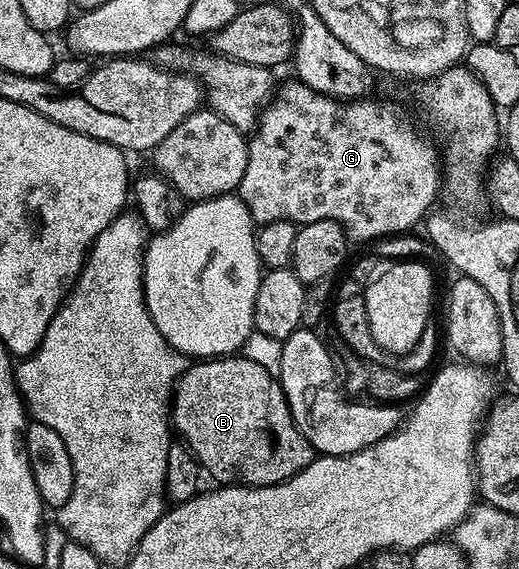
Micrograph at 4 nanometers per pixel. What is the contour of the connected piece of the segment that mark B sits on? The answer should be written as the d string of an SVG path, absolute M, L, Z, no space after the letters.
M229 355L227 357L218 357L215 359L200 359L195 363L189 364L184 370L179 381L174 386L172 394L172 404L170 406L170 425L174 430L175 436L187 445L189 451L199 459L203 472L213 477L213 482L221 486L226 485L277 485L283 481L289 481L295 473L300 473L314 459L314 450L310 442L300 433L300 429L294 423L292 412L288 406L288 401L284 398L284 392L280 386L277 374L266 371L266 367L258 367L250 359L243 355Z

